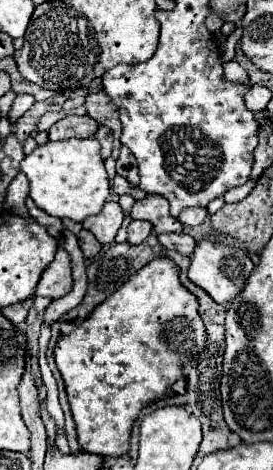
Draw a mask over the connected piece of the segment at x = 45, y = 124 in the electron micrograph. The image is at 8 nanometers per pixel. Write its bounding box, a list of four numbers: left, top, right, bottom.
[38,111,68,131]

